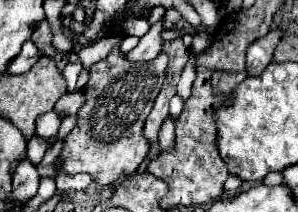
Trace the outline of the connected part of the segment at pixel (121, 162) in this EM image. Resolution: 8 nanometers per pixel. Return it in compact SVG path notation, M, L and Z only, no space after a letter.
M115 47L107 59L91 65L91 79L83 87L87 103L79 109L79 121L65 137L61 151L61 167L65 173L91 173L95 183L113 185L121 177L129 177L137 171L151 149L143 137L143 125L163 85L165 67L165 53L151 63L129 63L119 53L119 47Z

